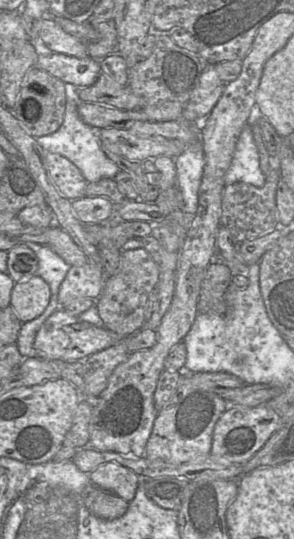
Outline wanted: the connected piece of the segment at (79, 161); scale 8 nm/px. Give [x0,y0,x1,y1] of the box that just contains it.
[36,84,119,183]

